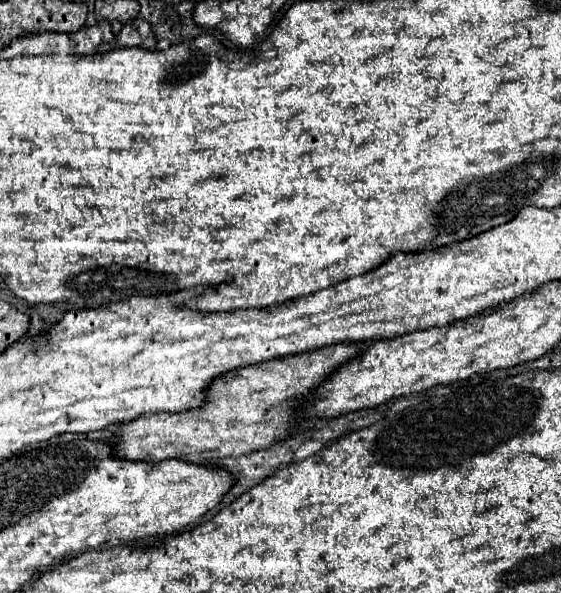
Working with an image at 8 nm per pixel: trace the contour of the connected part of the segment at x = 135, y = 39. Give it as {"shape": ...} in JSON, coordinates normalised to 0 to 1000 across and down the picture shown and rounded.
{"shape":[[[239,32],[221,39],[217,52],[207,59],[207,79],[253,79],[271,86],[278,76],[278,66],[271,59],[267,42],[257,32]]]}

